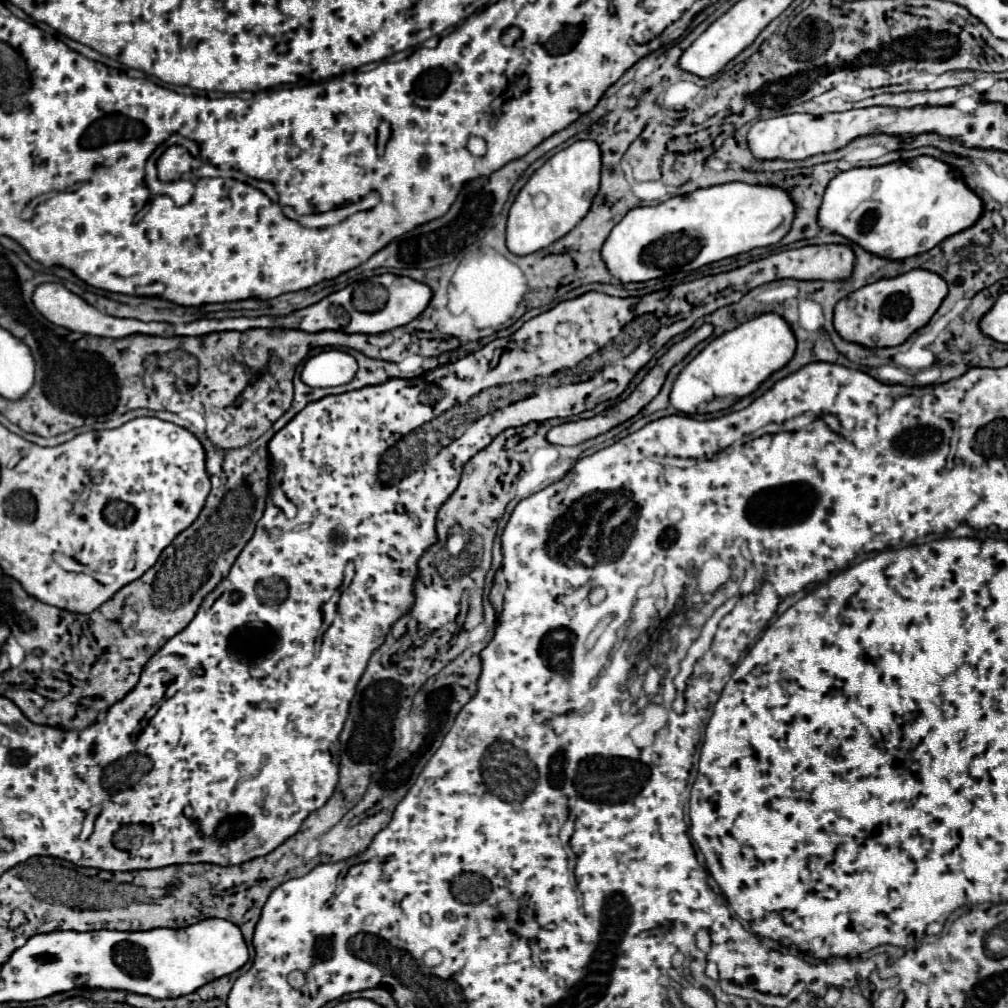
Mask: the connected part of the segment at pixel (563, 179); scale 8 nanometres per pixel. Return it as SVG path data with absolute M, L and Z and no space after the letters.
M575 141L561 149L543 167L539 167L527 185L519 191L509 209L507 247L515 255L529 255L549 247L567 235L591 209L601 181L601 149L595 141Z

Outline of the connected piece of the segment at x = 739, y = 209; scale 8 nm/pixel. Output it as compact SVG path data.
M723 183L707 189L693 191L689 195L671 197L655 207L631 209L611 231L603 245L603 259L613 277L621 281L649 281L669 273L677 273L687 265L687 271L695 271L713 261L733 257L755 247L767 247L779 243L793 225L795 201L791 195L775 185L749 185L749 183Z

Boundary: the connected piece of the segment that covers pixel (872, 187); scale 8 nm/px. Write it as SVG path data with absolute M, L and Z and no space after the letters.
M929 155L893 161L879 167L857 167L839 173L823 195L819 225L835 231L865 251L885 259L907 259L931 251L941 241L973 227L985 207L949 163Z

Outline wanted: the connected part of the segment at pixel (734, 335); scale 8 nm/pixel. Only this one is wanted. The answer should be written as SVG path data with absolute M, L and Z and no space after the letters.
M763 313L743 325L715 337L675 379L671 405L687 415L729 409L735 401L751 395L767 377L785 367L795 355L795 335L777 313Z

